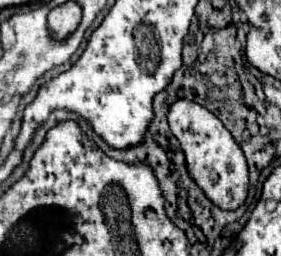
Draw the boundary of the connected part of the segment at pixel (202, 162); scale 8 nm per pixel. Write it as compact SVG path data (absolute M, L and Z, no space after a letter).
M177 99L169 107L169 125L173 135L177 135L181 149L185 151L187 169L195 183L207 193L207 197L221 209L237 209L247 199L247 163L241 147L233 141L231 133L223 123L205 107L195 101Z

